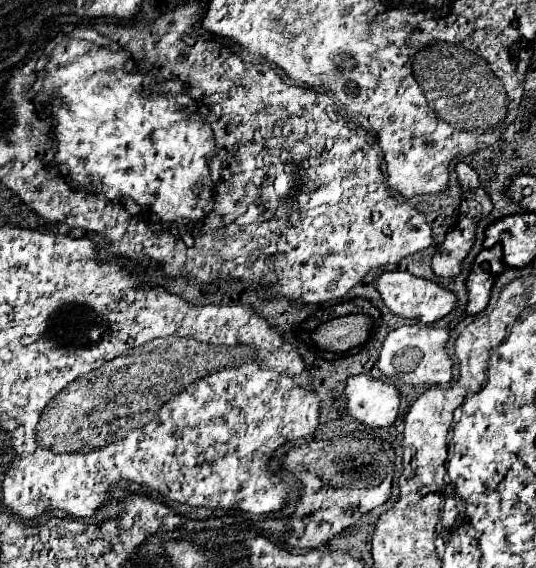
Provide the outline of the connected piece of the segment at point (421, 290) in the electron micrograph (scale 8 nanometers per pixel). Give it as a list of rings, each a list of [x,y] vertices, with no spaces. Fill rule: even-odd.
[[[399,270],[397,272],[385,272],[385,274],[377,276],[375,288],[383,296],[385,306],[391,312],[395,312],[397,316],[403,316],[403,318],[423,320],[425,324],[433,324],[433,322],[441,320],[443,316],[453,312],[457,306],[457,296],[451,290],[445,290],[437,282],[431,282],[431,280],[425,280],[425,278],[407,274],[407,272],[399,272]]]

